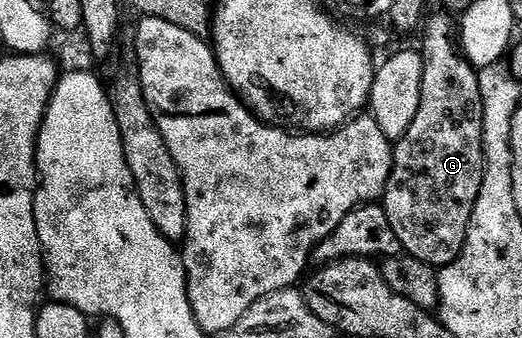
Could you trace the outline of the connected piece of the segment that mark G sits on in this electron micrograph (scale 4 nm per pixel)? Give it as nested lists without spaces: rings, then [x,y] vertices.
[[[429,20],[423,26],[424,49],[422,56],[424,66],[422,67],[422,95],[418,103],[418,115],[414,115],[414,123],[406,131],[406,135],[395,142],[392,150],[392,170],[384,188],[382,204],[386,211],[386,219],[390,219],[390,227],[394,227],[394,235],[398,235],[398,243],[401,250],[409,253],[414,259],[422,259],[422,263],[430,263],[437,267],[449,265],[456,259],[462,247],[466,243],[466,231],[470,227],[470,215],[474,215],[474,203],[478,203],[478,191],[482,191],[482,175],[484,174],[484,148],[482,147],[482,93],[480,91],[480,74],[468,60],[454,36],[454,25],[448,21]]]

